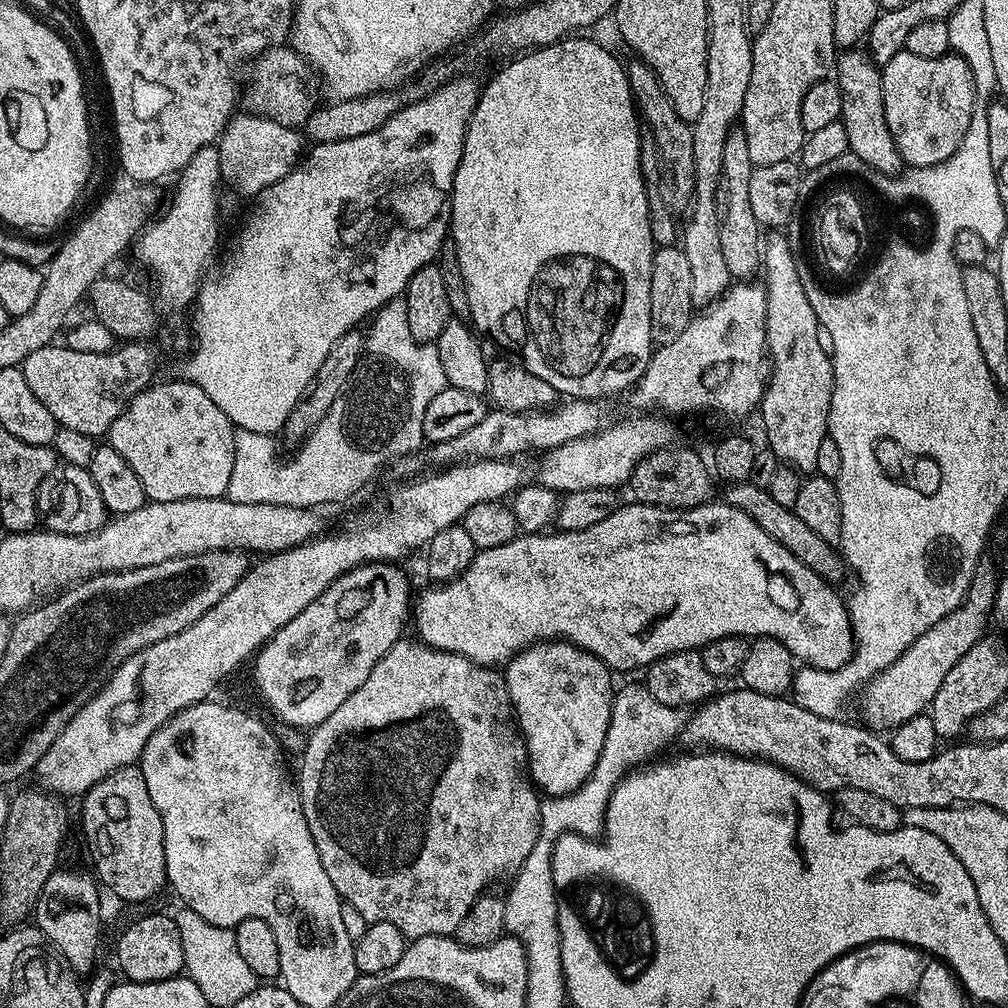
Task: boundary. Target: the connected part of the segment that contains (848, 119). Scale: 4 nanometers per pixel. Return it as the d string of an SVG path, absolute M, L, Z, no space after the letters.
M854 47L837 55L834 72L842 90L840 119L846 126L849 151L865 160L876 171L891 175L898 174L903 169L904 163L886 122L886 110L882 102L881 69L867 51Z

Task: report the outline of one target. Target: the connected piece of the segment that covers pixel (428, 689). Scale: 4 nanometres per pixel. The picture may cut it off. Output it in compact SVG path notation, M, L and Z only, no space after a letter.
M401 638L394 646L390 646L390 650L378 662L378 666L374 666L374 670L370 670L370 678L366 678L366 682L362 682L362 686L358 686L358 690L354 690L354 694L350 694L350 698L346 698L346 702L342 702L342 706L338 706L338 710L334 710L334 714L330 714L330 718L326 718L326 722L317 724L311 729L312 736L303 745L304 753L300 756L300 776L298 772L298 787L300 789L300 801L302 802L302 810L306 814L306 826L310 826L310 838L314 838L314 846L318 846L318 858L322 858L322 867L326 869L326 875L330 877L330 882L334 882L334 890L338 890L341 901L343 903L354 906L354 910L358 910L358 914L362 914L362 918L367 920L369 924L374 922L391 922L393 926L398 926L398 930L402 930L402 934L406 938L415 938L418 936L452 936L456 931L458 922L462 922L462 918L466 918L466 914L470 910L470 906L474 906L474 902L479 896L485 895L487 884L492 884L495 880L511 877L522 866L522 862L526 862L526 858L530 858L530 850L534 850L534 842L538 842L540 837L540 806L541 797L538 795L538 789L532 782L531 776L528 774L528 748L524 744L524 737L520 734L520 725L516 722L516 717L512 710L512 699L508 693L508 687L504 681L503 675L495 667L479 664L470 658L466 658L462 654L454 654L453 652L443 652L437 648L432 648L429 644L421 642L419 639Z

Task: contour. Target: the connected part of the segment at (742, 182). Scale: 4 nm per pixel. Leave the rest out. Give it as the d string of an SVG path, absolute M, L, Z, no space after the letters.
M734 126L726 134L726 146L722 153L722 184L727 191L727 215L720 220L720 233L726 270L730 270L732 277L740 282L755 277L752 275L755 272L757 275L762 268L762 229L758 218L754 218L754 209L750 207L750 174L753 167L744 129Z

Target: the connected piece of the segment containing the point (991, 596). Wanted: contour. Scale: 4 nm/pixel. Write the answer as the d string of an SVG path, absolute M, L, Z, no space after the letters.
M988 558L981 559L976 567L974 578L968 587L968 598L942 622L930 626L918 642L914 642L886 670L868 681L859 693L860 716L867 727L873 730L891 730L902 722L921 715L931 705L934 694L938 694L938 686L950 674L951 668L957 664L958 658L970 650L978 641L985 639L988 628L988 615L993 615L996 606L996 581L998 568Z

